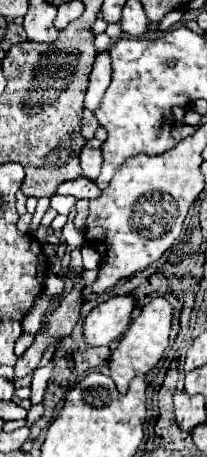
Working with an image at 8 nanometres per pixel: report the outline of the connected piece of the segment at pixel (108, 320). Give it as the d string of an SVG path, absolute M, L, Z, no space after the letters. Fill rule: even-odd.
M114 296L96 306L84 320L84 338L88 346L104 346L124 336L132 322L132 310L136 308L136 296Z

